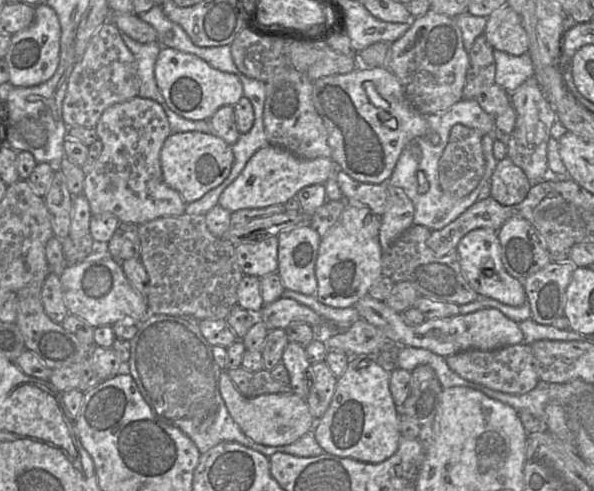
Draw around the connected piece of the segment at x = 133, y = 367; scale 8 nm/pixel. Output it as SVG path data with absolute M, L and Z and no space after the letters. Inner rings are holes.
M165 314L146 316L138 323L135 336L129 340L129 356L127 359L128 374L135 381L143 398L157 416L178 427L197 446L201 454L221 442L237 442L269 457L277 452L297 457L315 457L326 453L317 443L312 431L304 434L295 442L283 446L266 446L255 443L247 437L230 416L220 395L219 380L223 371L214 359L213 346L200 332L198 322L187 317Z

